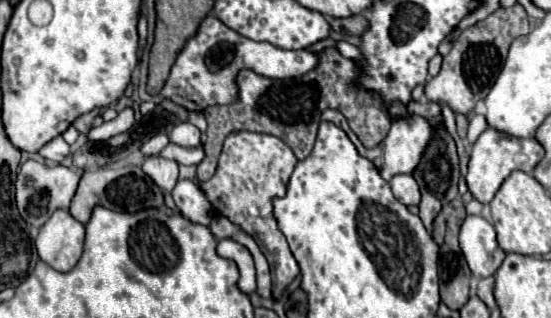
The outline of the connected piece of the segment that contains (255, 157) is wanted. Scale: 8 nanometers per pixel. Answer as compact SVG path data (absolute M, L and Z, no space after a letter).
M241 130L227 136L223 144L223 152L219 156L219 166L215 176L201 184L215 212L239 224L249 236L255 238L259 248L265 252L271 264L275 298L279 298L283 290L291 284L291 280L299 274L299 264L291 254L283 232L279 232L277 220L273 216L273 200L287 194L287 180L291 178L295 164L297 164L297 158L283 140L267 134Z

